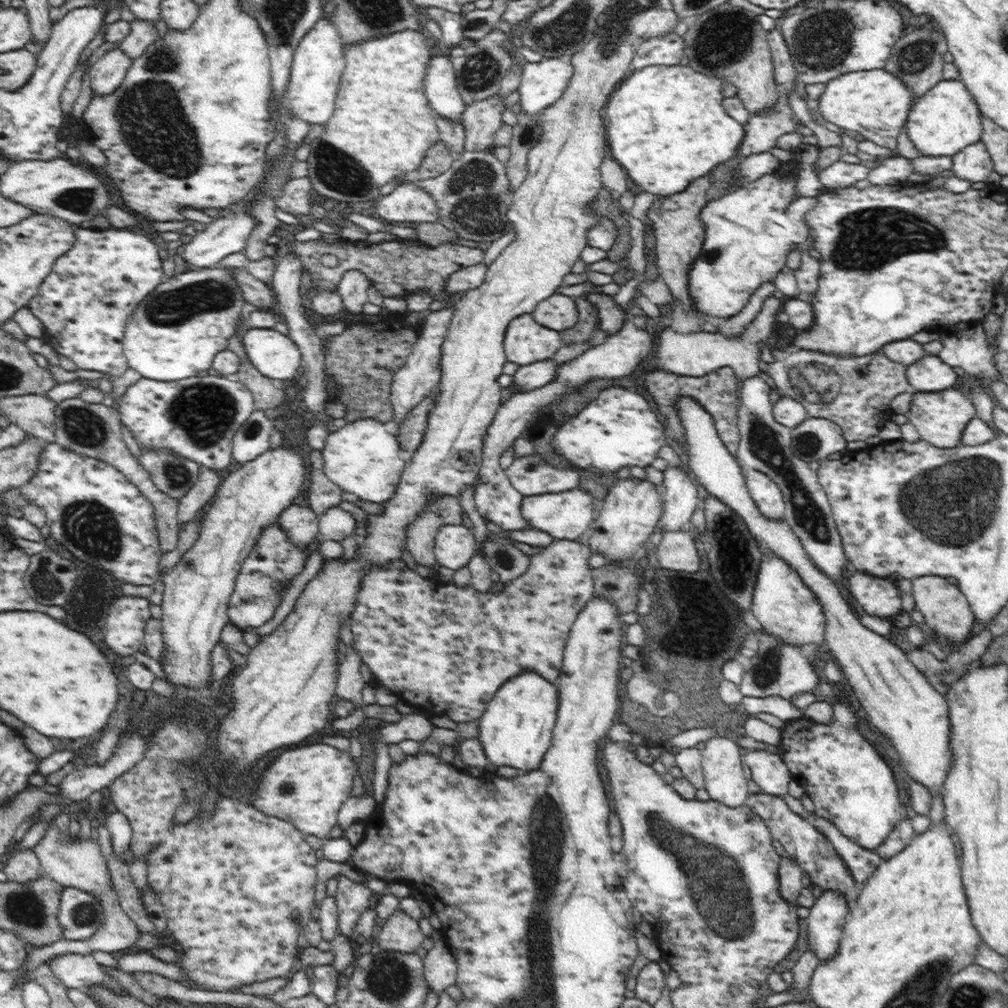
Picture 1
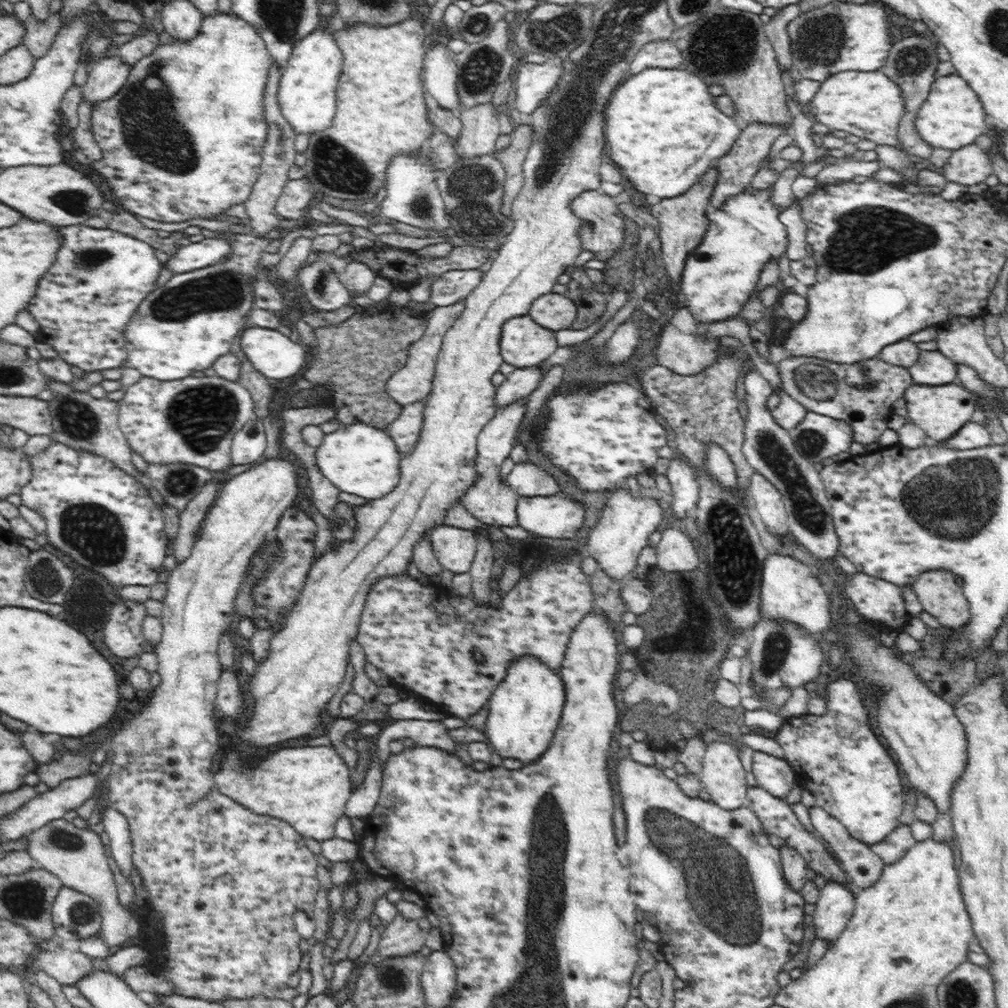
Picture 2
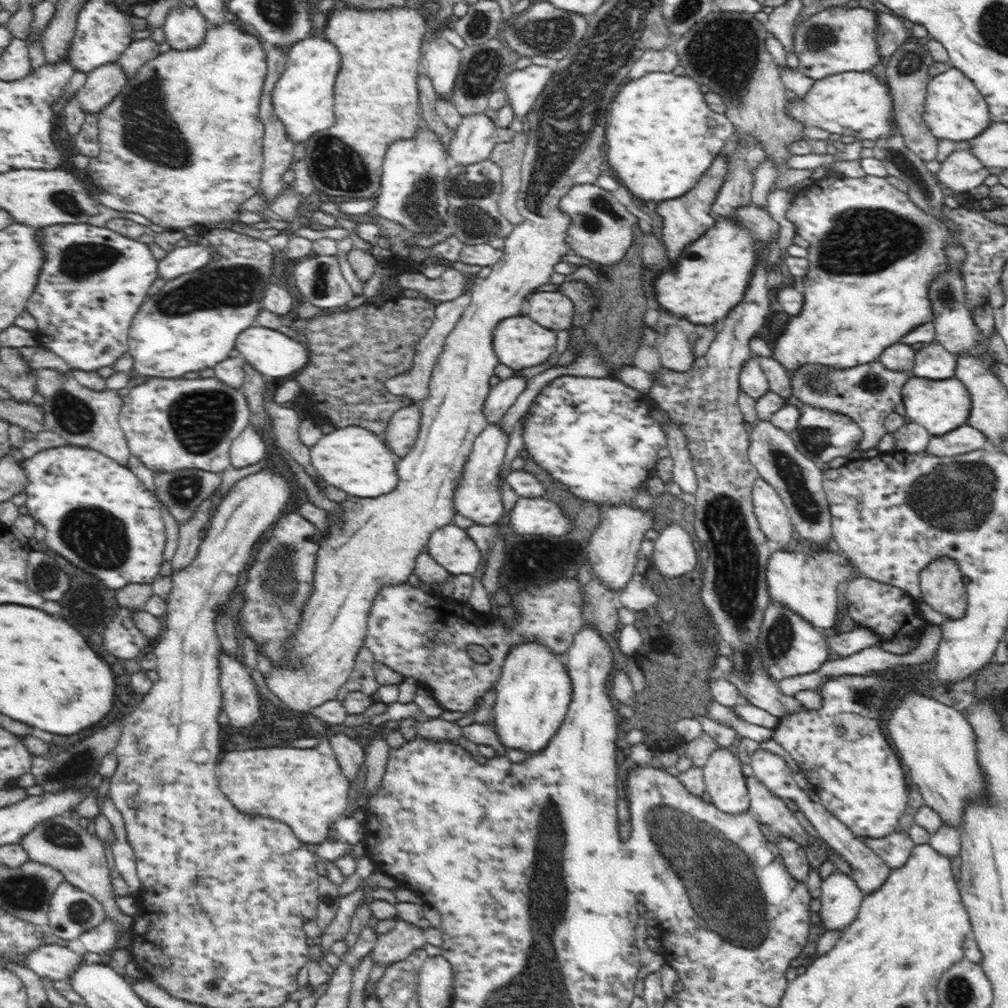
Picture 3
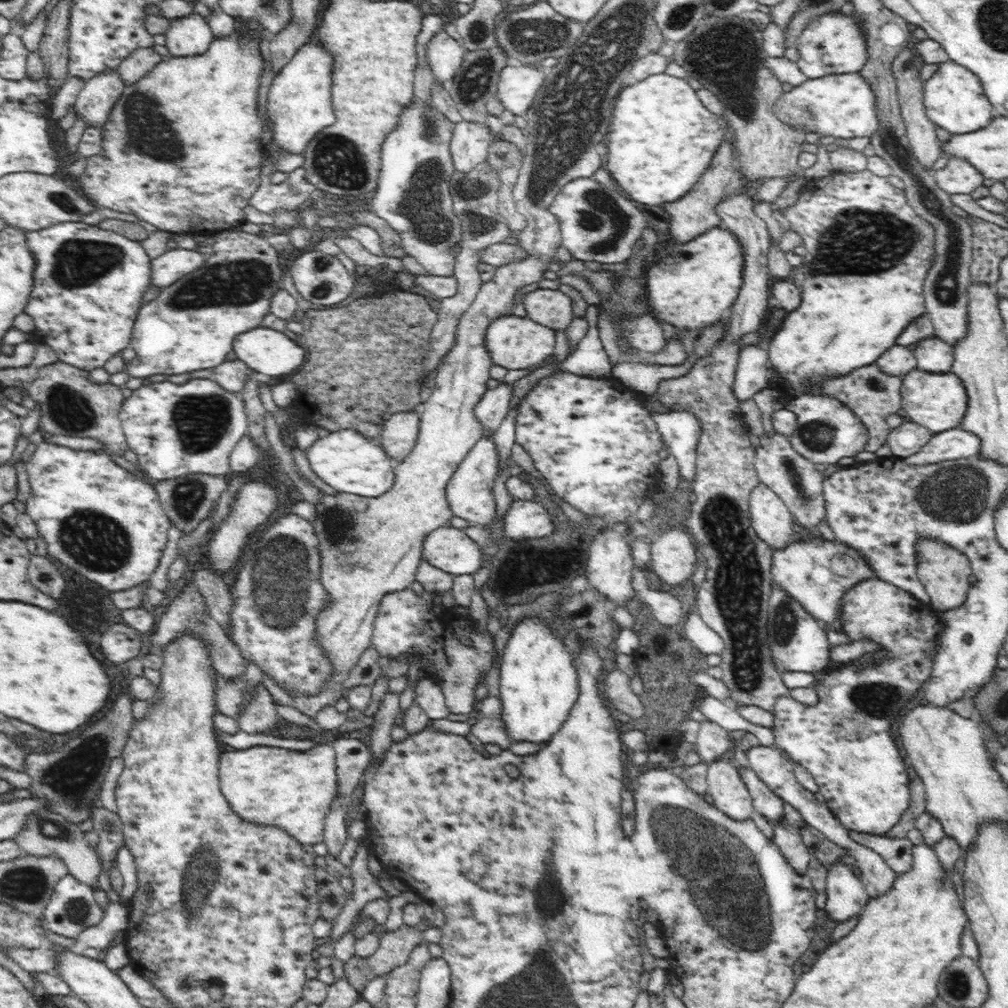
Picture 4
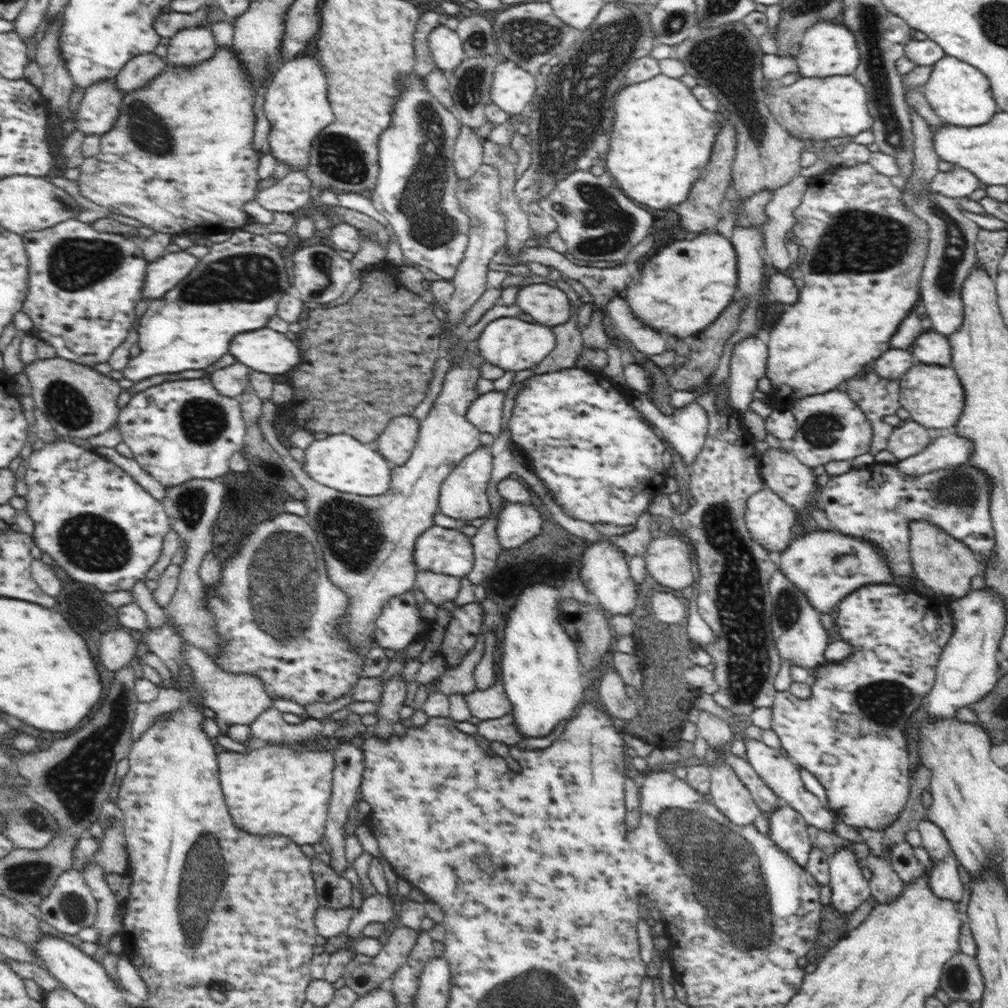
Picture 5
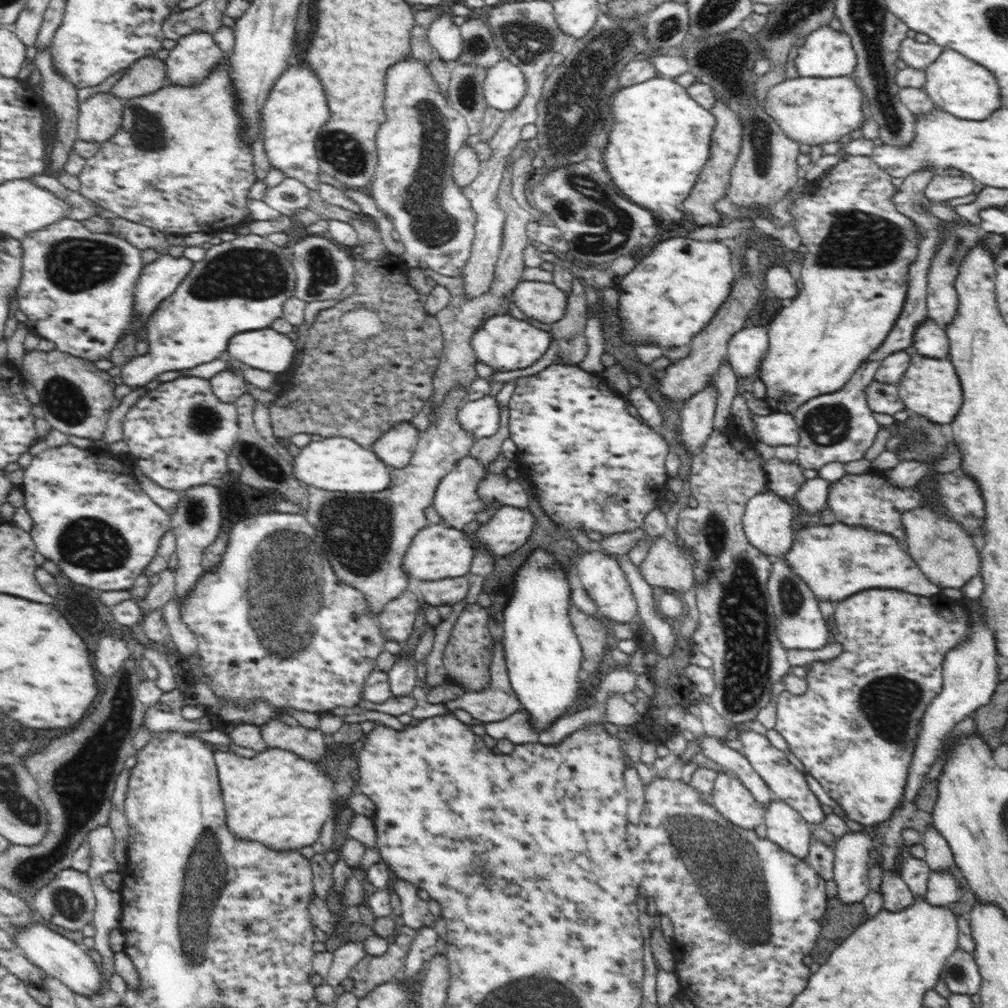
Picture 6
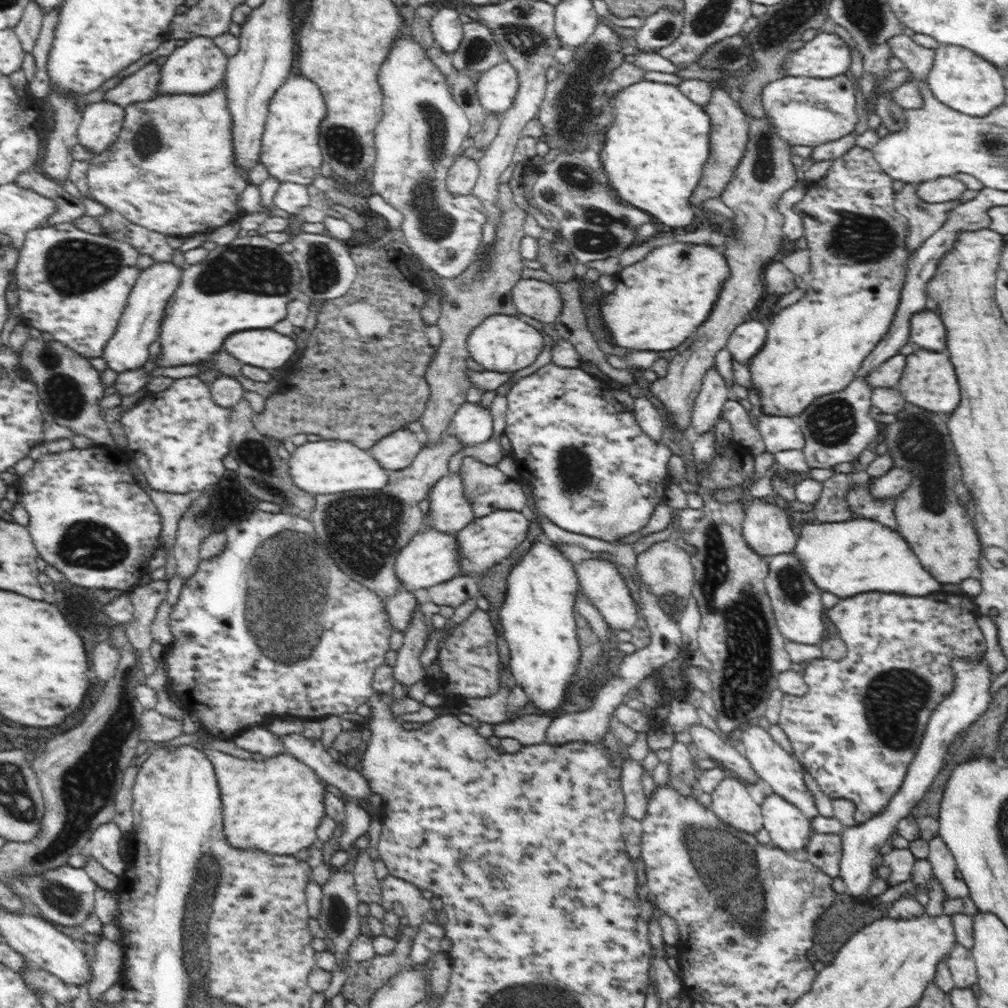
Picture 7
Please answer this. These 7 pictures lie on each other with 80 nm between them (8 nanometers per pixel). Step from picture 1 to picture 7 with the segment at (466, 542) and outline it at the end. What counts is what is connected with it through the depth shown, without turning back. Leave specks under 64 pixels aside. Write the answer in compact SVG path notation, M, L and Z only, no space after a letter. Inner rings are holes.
M433 528L424 529L414 535L412 540L398 553L395 560L396 575L400 578L402 589L412 594L416 590L430 589L460 576L459 568L455 533L446 534Z

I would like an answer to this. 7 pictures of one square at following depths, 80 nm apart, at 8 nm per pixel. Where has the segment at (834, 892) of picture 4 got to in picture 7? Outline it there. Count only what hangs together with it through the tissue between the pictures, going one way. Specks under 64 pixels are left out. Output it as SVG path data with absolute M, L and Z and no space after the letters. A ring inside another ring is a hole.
M985 657L978 660L952 660L952 669L954 669L954 688L944 700L936 706L932 712L928 727L924 730L922 742L916 750L914 760L909 764L904 782L898 789L898 792L890 799L890 802L870 820L856 825L855 827L846 827L840 832L842 839L842 859L840 862L840 874L843 882L849 890L852 898L861 897L868 892L868 886L874 877L874 866L876 856L879 850L884 846L884 842L893 836L897 830L898 822L901 818L910 816L911 810L920 802L920 799L926 794L930 784L934 782L936 775L944 766L944 758L948 754L948 748L952 742L967 730L976 720L979 720L992 699L990 694L990 680L992 672L989 671Z

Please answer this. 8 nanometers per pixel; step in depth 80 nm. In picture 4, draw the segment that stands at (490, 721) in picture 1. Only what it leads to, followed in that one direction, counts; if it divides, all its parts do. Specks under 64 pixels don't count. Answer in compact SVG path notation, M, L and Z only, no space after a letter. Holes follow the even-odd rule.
M528 616L522 622L516 623L501 657L499 694L501 714L499 718L505 723L508 738L512 739L512 742L528 741L546 744L568 719L580 692L576 667L572 663L574 654L565 646L565 642L561 642L553 634L546 623L538 616Z

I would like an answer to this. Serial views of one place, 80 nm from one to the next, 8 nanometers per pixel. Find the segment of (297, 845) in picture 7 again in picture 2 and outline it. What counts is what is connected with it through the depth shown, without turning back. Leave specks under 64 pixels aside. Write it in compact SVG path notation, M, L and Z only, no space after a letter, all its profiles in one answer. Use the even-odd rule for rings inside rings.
M303 746L281 748L272 754L262 756L260 760L250 758L239 751L231 751L224 757L220 770L215 773L215 783L221 793L244 808L256 814L288 821L302 838L312 838L321 842L334 837L334 824L344 815L348 798L353 793L351 775L350 768L334 747Z

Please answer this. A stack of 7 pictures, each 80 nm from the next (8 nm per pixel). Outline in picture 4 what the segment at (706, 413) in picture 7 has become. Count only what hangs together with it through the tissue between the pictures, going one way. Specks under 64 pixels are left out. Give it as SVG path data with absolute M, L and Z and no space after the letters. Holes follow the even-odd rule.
M688 411L652 413L668 452L674 454L679 474L693 483L696 472L696 446L700 438L700 419Z

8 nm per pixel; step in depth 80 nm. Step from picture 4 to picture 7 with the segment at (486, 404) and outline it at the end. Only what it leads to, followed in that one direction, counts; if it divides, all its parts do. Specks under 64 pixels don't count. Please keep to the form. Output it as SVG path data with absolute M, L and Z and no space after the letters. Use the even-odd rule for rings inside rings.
M479 403L462 404L454 413L449 430L464 447L486 442L492 436L490 408Z

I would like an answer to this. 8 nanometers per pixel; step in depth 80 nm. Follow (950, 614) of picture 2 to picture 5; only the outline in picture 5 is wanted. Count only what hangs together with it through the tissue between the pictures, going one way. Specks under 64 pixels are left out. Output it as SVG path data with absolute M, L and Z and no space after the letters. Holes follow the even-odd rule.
M918 519L909 522L909 555L913 573L933 592L934 600L958 600L971 591L972 577L982 573L974 551L940 527Z

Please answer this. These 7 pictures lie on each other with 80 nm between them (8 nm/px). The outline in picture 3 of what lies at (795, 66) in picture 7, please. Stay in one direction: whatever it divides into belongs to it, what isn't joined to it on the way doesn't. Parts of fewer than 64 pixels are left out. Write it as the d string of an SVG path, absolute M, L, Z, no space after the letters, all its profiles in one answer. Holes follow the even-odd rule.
M832 6L798 21L794 28L793 51L799 60L798 70L815 81L842 72L869 71L880 62L877 48L875 12L856 7Z

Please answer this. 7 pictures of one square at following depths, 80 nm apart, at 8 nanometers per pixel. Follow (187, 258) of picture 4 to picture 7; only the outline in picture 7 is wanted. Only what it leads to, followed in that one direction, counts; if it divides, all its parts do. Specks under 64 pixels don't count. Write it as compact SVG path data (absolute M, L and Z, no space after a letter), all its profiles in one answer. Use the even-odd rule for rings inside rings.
M153 262L148 268L142 268L136 284L129 294L115 333L105 344L102 358L108 365L107 368L116 373L134 371L148 362L150 344L158 341L160 336L160 322L166 310L168 300L180 284L183 269L172 262Z

